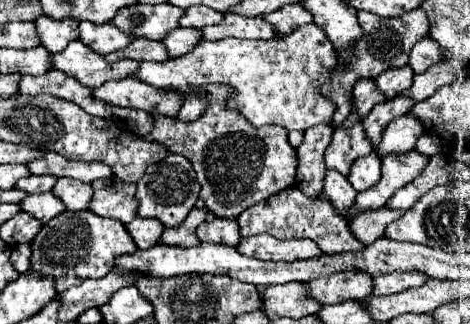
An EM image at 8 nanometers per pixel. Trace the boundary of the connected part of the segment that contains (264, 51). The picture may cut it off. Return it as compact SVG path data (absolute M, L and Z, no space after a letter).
M309 23L295 29L291 35L269 41L201 41L193 51L177 59L141 63L131 77L153 87L173 87L179 91L189 91L207 83L225 83L235 89L231 107L237 109L253 127L281 125L289 131L305 131L317 123L331 123L335 105L321 97L315 87L315 77L329 75L335 61L337 55L325 31L315 23Z

